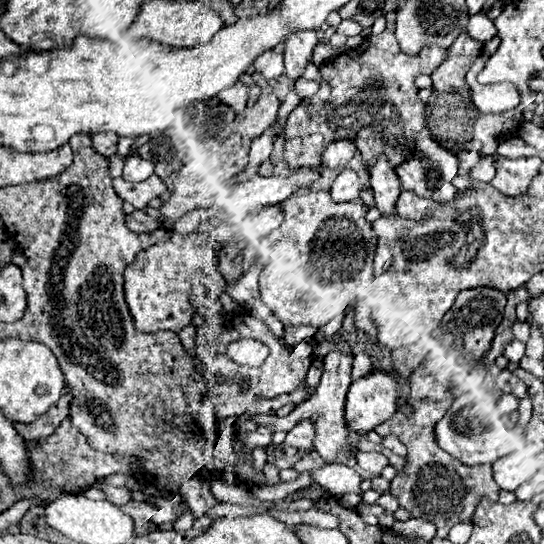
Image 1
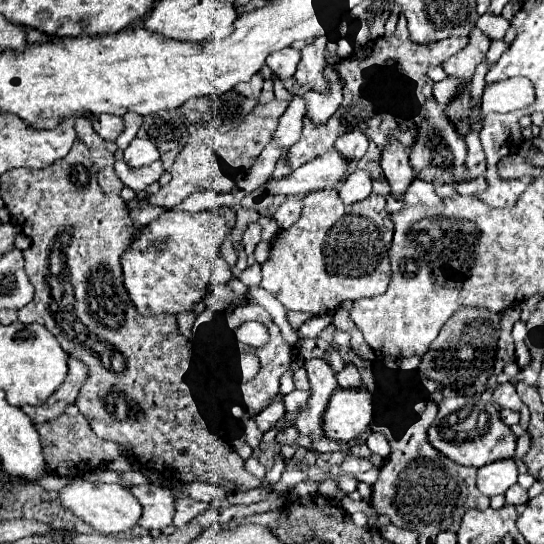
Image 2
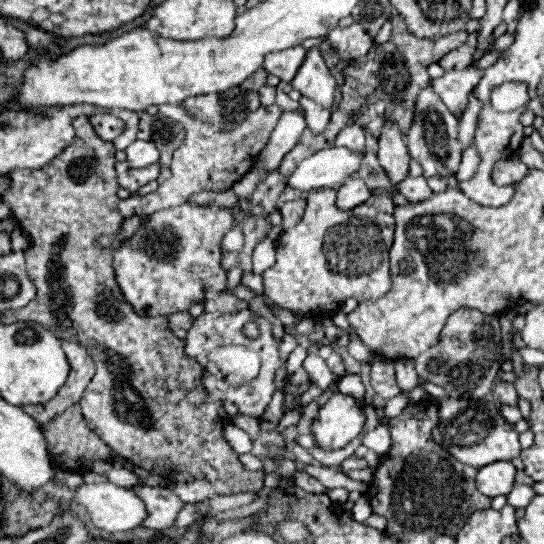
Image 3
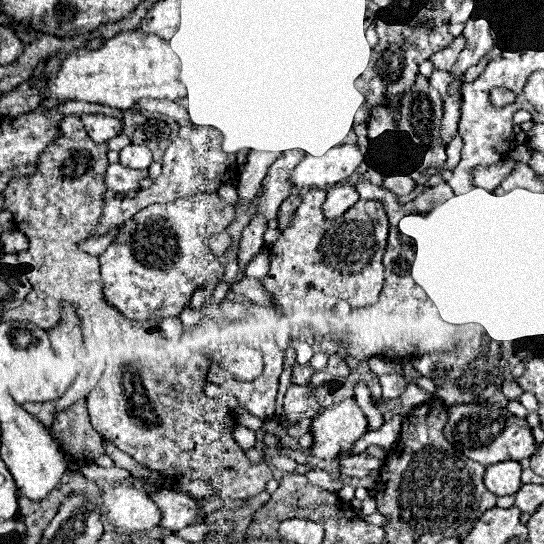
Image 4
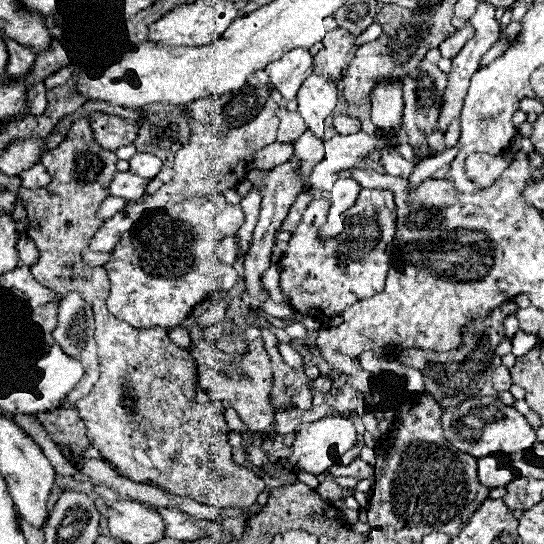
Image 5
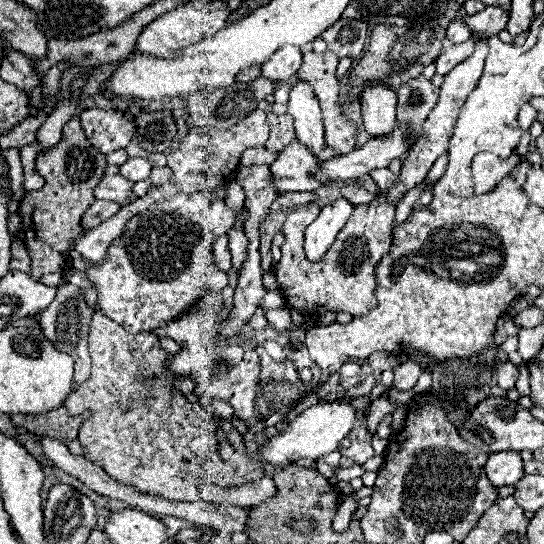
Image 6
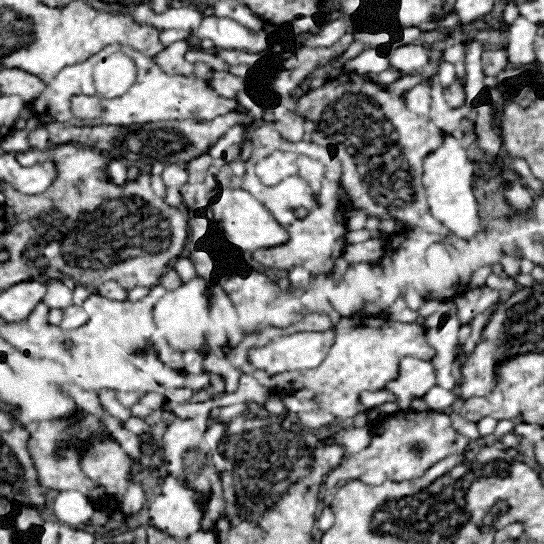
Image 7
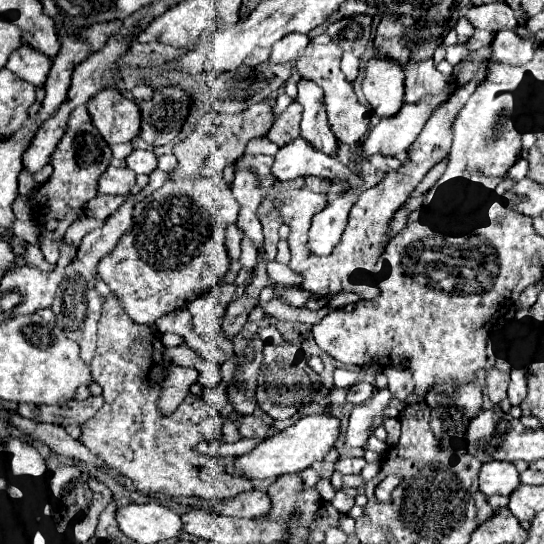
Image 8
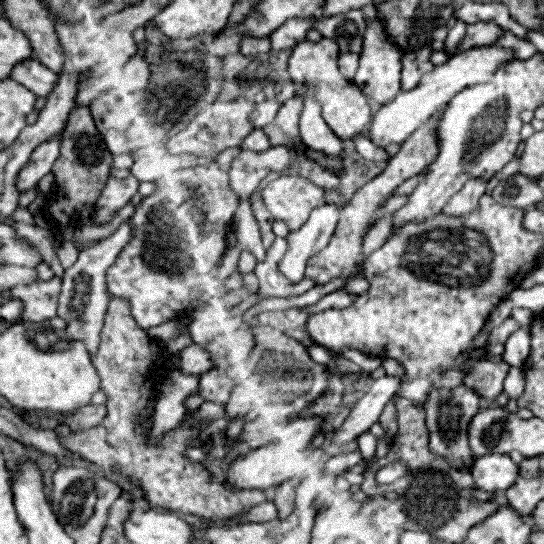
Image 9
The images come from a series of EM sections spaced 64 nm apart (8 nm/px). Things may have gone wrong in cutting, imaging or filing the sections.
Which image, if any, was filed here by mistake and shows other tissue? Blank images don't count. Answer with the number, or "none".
7

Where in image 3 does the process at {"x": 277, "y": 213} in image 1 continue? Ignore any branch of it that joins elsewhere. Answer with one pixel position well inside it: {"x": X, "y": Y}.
{"x": 292, "y": 212}

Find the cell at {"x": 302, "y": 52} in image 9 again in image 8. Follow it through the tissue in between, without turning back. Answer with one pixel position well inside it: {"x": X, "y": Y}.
{"x": 350, "y": 121}

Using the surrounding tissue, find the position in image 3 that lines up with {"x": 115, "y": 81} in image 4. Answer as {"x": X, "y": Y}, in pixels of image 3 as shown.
{"x": 123, "y": 80}

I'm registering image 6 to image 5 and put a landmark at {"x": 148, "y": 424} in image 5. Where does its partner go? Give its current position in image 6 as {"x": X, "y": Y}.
{"x": 140, "y": 426}

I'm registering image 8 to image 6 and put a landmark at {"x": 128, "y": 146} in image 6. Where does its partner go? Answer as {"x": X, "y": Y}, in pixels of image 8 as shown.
{"x": 135, "y": 136}

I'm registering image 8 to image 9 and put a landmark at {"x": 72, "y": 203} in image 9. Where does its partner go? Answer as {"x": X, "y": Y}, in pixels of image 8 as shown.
{"x": 68, "y": 196}

